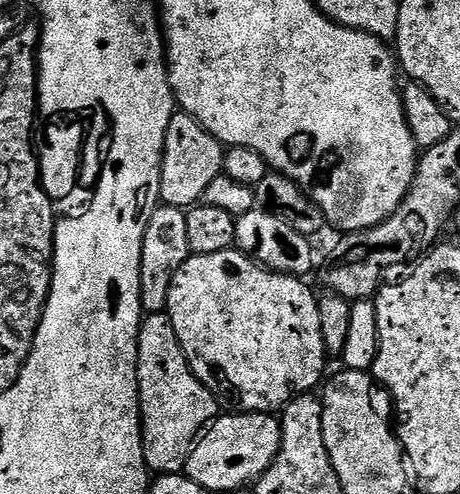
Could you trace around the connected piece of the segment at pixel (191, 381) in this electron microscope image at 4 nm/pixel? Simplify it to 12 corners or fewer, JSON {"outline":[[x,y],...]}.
{"outline":[[167,313],[138,336],[144,465],[179,474],[218,417]]}

